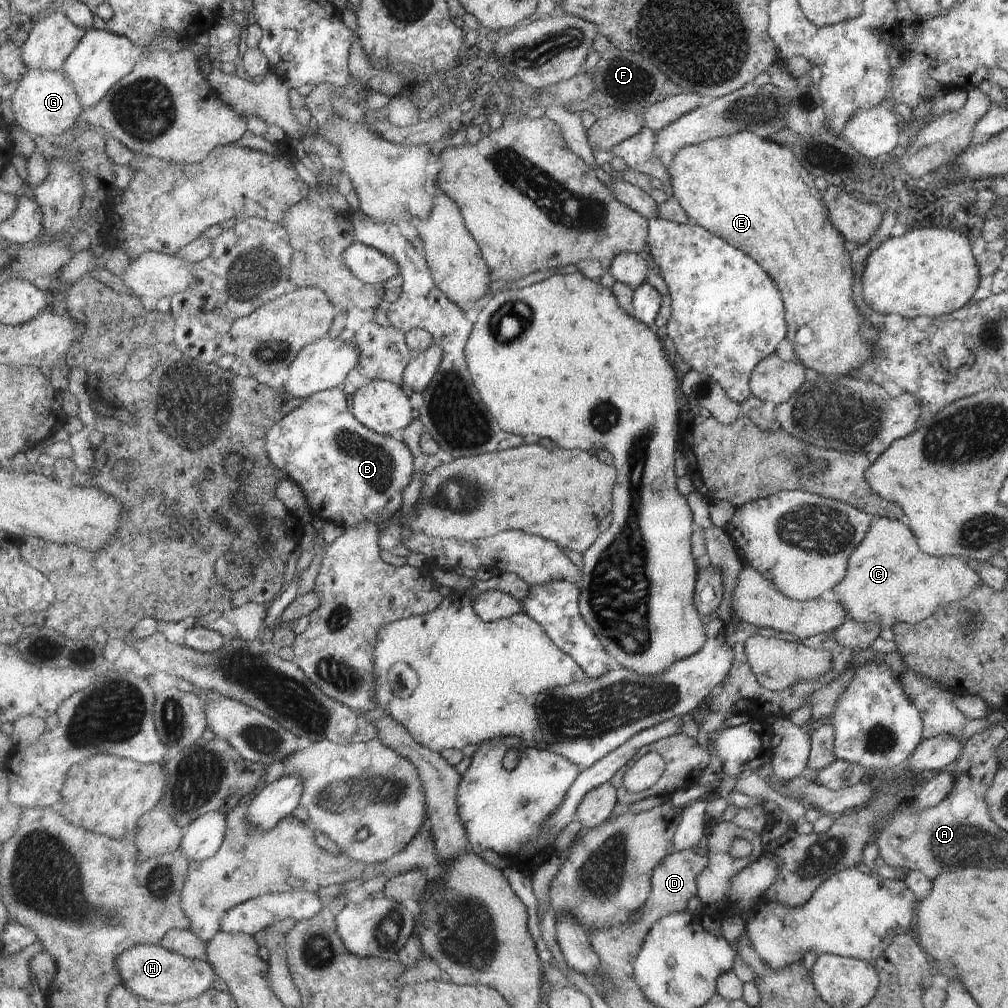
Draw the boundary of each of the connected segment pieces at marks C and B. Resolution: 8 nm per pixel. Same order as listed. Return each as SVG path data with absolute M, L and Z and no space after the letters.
M871 516L866 538L848 558L846 576L832 590L838 595L836 602L844 608L846 618L860 624L877 624L881 629L893 627L897 622L916 624L939 607L966 598L966 594L983 583L960 557L926 554L918 546L910 527L902 522L905 520L894 522L886 517Z
M344 387L322 391L314 396L304 399L298 408L287 414L276 426L273 426L269 430L266 440L270 458L273 458L273 461L278 468L285 470L290 479L296 480L296 482L302 486L315 518L325 522L331 521L334 524L341 525L345 529L360 526L361 524L364 524L364 522L374 522L374 524L381 527L384 523L390 521L402 509L404 504L404 490L408 488L408 485L414 480L414 476L416 476L417 469L416 466L414 466L415 456L412 448L404 441L396 440L390 435L380 434L378 431L367 427L365 423L353 413L352 408L350 406L348 407L348 394L344 392Z

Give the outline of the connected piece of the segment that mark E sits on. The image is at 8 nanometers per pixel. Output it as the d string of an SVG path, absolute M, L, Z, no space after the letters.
M744 130L684 146L676 156L668 159L667 165L672 176L674 196L686 209L692 222L754 258L754 262L758 262L776 282L778 290L782 282L787 322L785 340L794 346L796 356L806 368L812 368L824 377L848 377L852 370L870 361L872 345L864 340L862 334L864 315L850 296L854 282L850 252L844 248L844 237L831 223L828 209L824 206L823 192L818 190L814 178L800 166L788 146L760 138L754 131Z

